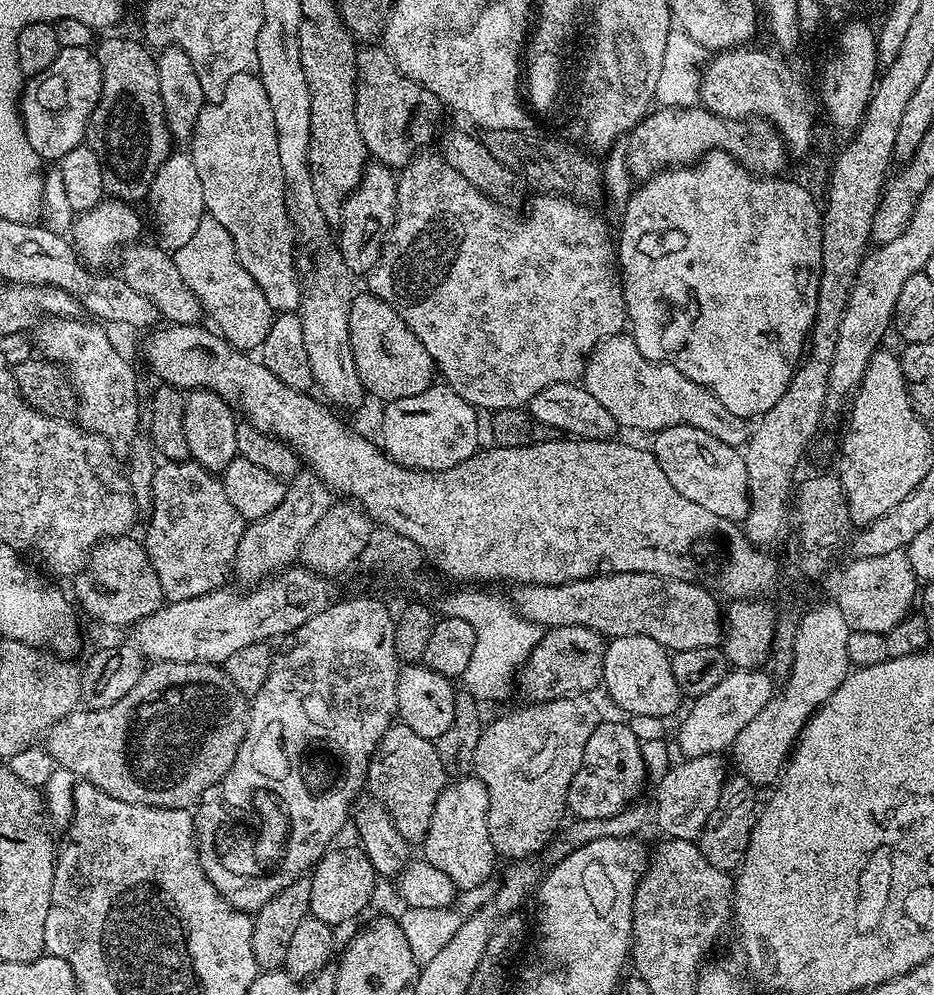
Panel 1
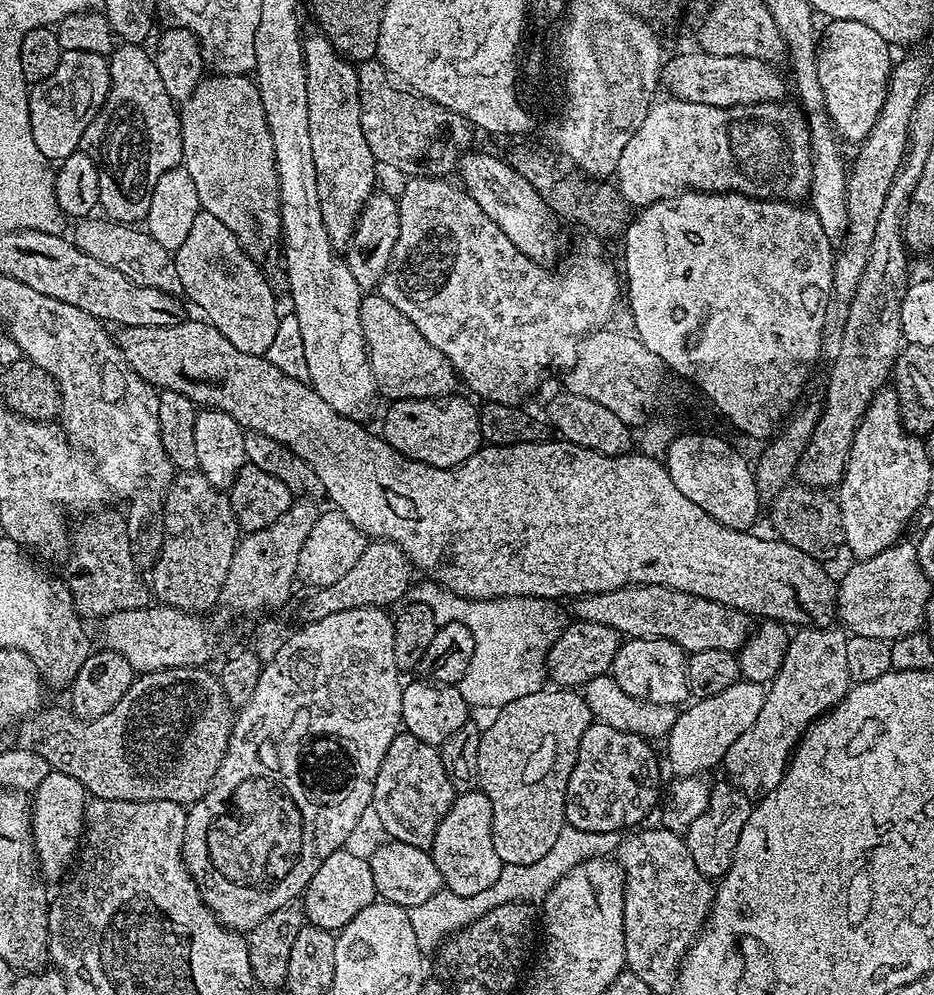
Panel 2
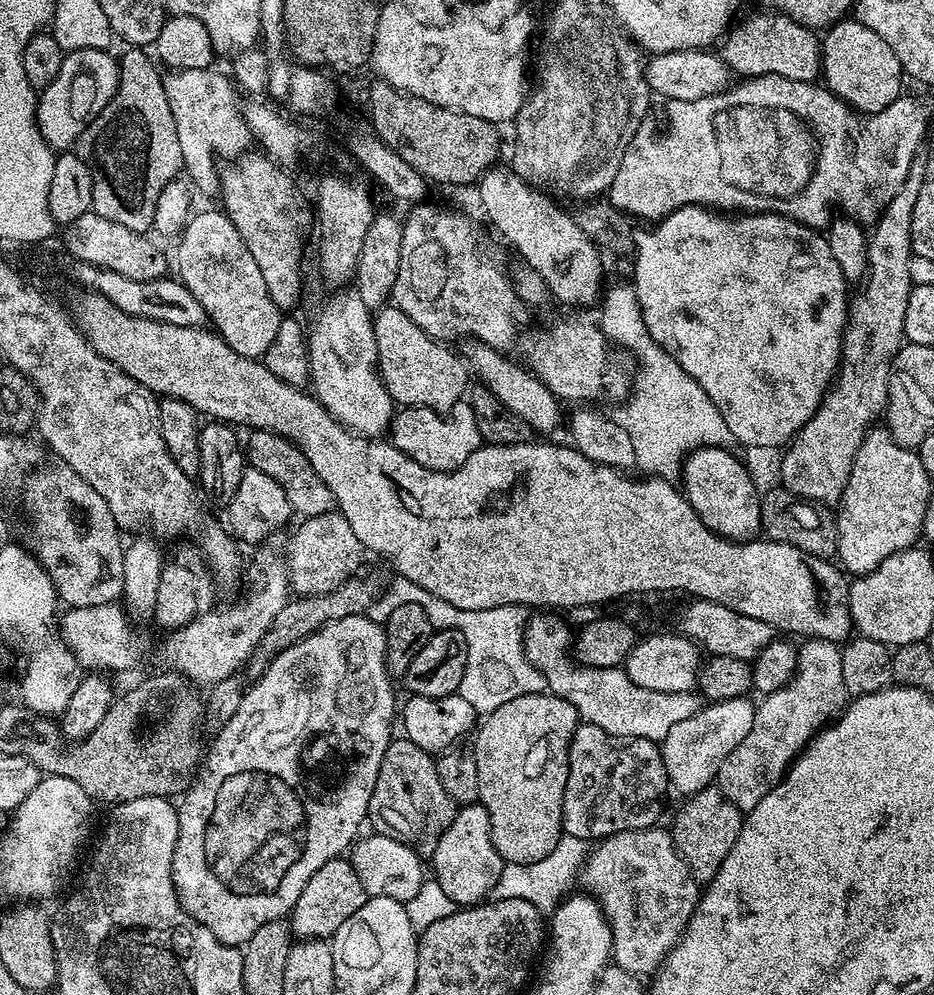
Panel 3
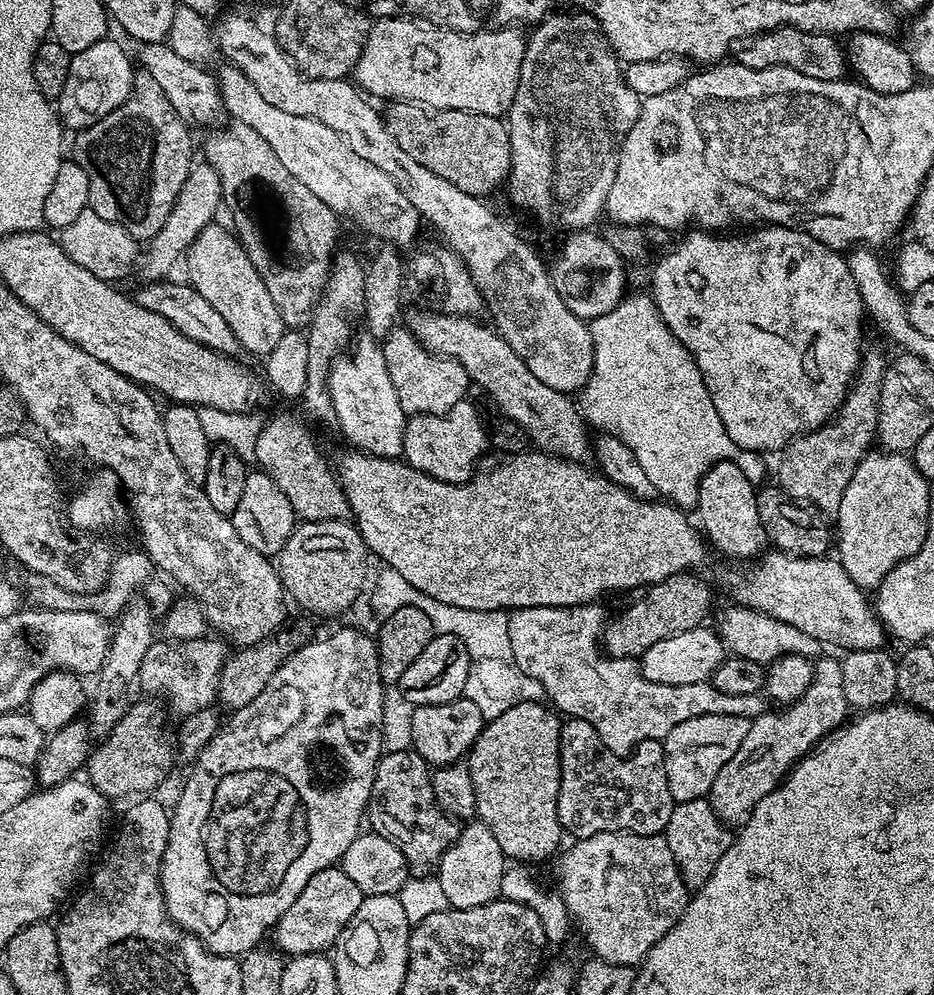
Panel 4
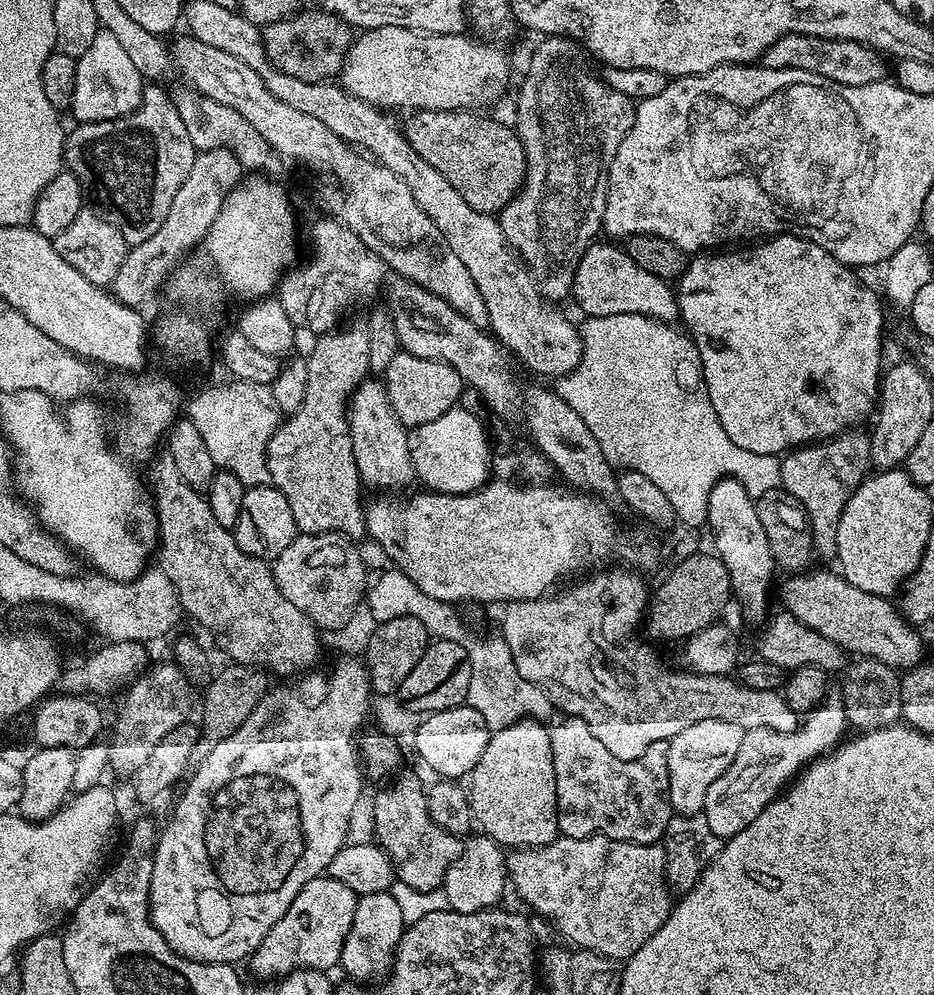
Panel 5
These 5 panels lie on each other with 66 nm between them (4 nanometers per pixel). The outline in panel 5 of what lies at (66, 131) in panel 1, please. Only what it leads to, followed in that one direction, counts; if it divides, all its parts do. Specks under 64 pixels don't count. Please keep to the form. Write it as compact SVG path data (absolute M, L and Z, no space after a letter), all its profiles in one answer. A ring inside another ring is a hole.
M99 30L94 35L90 48L76 61L71 115L76 115L75 119L82 124L125 116L140 105L145 87L144 77L134 67L134 61L126 55L126 50L122 50L118 38L114 38L114 34Z

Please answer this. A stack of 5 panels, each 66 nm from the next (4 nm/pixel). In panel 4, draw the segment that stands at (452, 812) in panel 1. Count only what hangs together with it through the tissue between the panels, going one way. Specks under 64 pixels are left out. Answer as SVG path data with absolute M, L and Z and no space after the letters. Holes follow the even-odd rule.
M476 818L461 827L460 837L448 847L446 854L442 854L438 879L451 907L486 906L500 896L505 867L502 846L498 846L494 834L490 834L488 827Z

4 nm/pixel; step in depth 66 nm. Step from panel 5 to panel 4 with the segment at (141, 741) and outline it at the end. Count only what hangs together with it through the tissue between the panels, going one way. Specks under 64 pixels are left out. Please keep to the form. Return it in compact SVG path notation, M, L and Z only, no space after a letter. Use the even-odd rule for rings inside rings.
M160 638L152 643L142 660L139 687L148 691L145 693L165 696L169 704L167 707L172 707L177 712L177 717L193 716L203 708L211 708L217 703L219 674L226 659L225 641L220 638L206 639L184 638L173 642L168 638Z

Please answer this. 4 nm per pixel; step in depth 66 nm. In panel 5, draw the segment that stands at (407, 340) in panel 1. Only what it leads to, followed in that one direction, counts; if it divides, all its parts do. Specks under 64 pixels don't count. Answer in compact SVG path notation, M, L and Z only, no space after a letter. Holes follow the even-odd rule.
M403 350L390 358L390 366L382 374L382 383L388 392L388 401L394 414L411 430L426 422L434 422L434 418L442 418L451 408L460 403L460 395L465 390L464 379L450 366L441 360L418 358Z

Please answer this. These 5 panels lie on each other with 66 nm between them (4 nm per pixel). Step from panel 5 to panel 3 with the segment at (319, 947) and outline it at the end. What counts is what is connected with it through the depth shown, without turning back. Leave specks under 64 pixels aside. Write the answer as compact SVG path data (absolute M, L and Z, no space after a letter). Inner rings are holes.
M337 858L326 862L310 882L298 894L298 902L290 913L290 927L292 935L305 940L328 940L354 914L354 910L361 908L368 901L368 893L365 892L358 874L354 870L351 859Z

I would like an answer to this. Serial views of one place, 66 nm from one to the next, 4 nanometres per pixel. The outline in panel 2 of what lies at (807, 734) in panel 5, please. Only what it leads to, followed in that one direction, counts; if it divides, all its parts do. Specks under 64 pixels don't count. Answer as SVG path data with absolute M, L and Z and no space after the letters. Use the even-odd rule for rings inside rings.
M800 626L791 633L786 658L782 662L782 670L767 685L762 702L762 710L758 710L758 718L754 718L754 726L738 738L724 755L723 771L728 771L727 779L735 788L740 788L750 798L765 796L770 790L782 782L784 772L788 769L790 757L796 751L804 733L820 719L831 712L832 707L848 693L850 677L846 670L846 642L849 633L840 626L817 628Z

